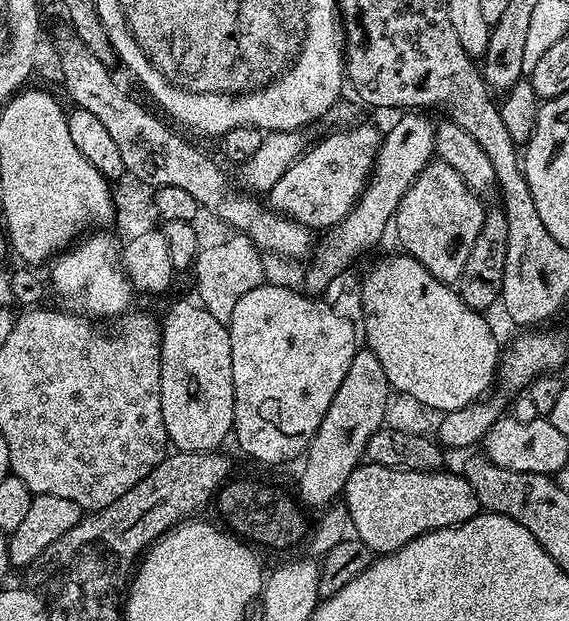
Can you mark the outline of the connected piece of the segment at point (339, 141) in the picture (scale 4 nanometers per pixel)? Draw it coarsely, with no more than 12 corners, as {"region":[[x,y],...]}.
{"region":[[369,123],[323,136],[267,192],[310,229],[334,227],[369,182]]}

